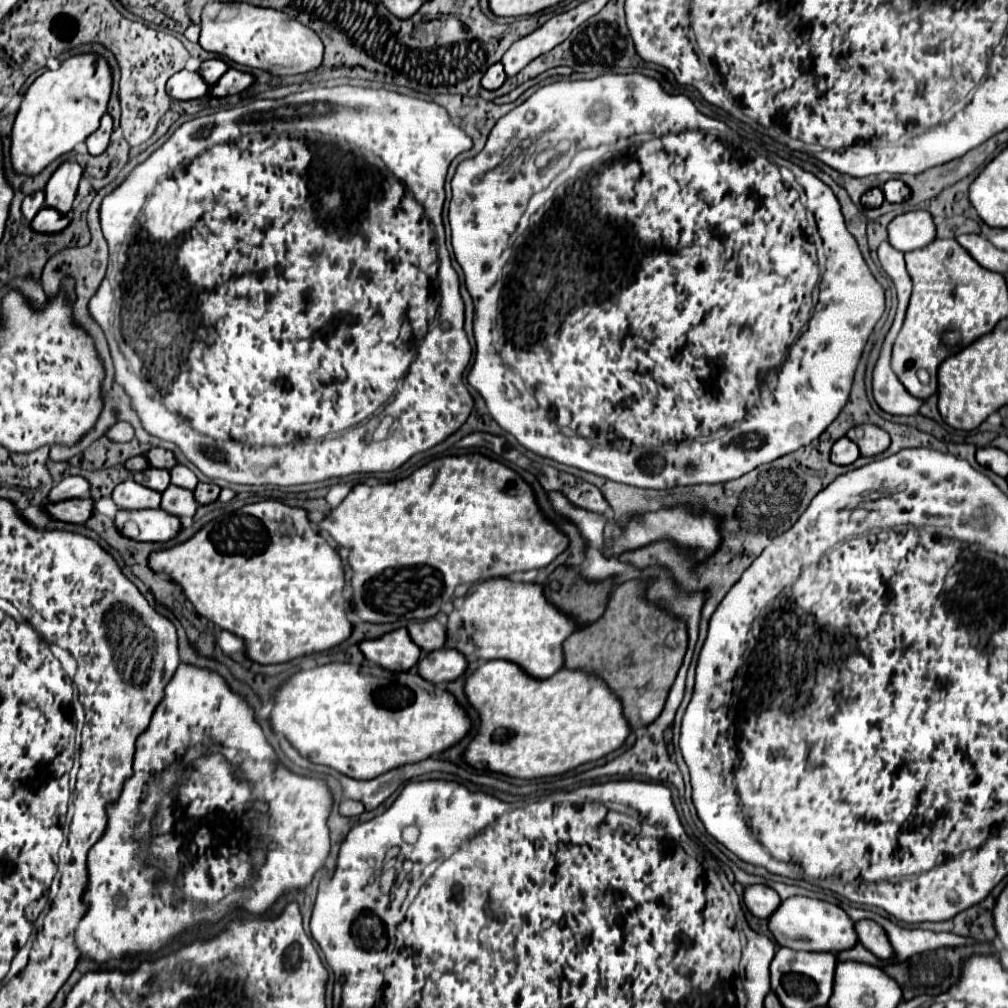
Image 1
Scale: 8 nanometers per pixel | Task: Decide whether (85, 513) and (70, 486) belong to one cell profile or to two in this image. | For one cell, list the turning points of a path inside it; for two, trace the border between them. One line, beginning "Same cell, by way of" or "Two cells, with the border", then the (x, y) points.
Two cells, with the border (48, 502), (56, 503), (66, 501), (67, 499), (85, 498), (90, 496)

